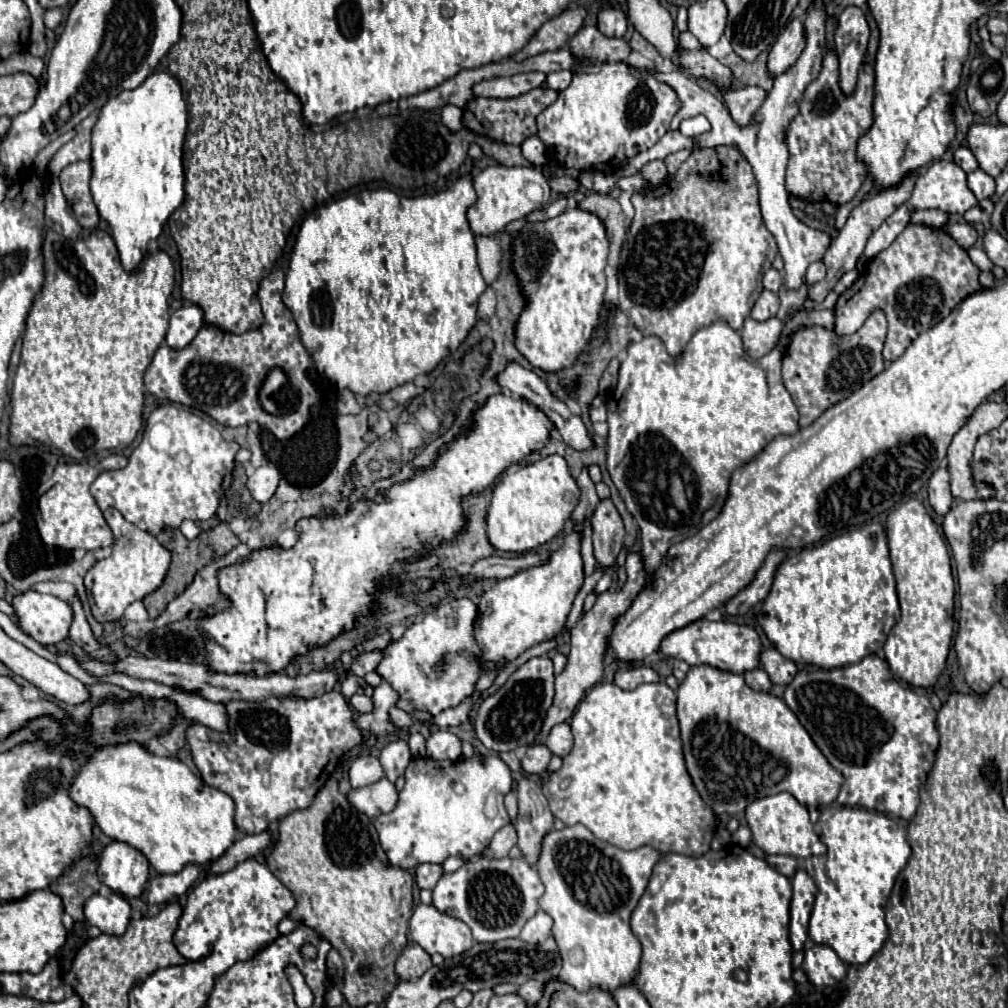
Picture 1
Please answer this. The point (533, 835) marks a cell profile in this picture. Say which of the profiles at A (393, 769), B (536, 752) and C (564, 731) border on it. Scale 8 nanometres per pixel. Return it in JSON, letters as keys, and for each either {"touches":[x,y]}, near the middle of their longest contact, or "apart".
{"A":"apart","B":{"touches":[530,776]},"C":"apart"}

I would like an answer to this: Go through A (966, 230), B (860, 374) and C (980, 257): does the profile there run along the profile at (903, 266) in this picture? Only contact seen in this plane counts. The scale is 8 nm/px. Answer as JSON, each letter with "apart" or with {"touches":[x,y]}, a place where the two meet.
{"A":{"touches":[954,239]},"B":{"touches":[861,325]},"C":{"touches":[973,261]}}

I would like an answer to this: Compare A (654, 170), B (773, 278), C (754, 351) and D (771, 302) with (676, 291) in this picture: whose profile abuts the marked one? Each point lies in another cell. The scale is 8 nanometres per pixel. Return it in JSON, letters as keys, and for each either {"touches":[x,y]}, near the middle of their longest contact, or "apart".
{"A":{"touches":[661,183]},"B":{"touches":[762,276]},"C":{"touches":[743,323]},"D":{"touches":[754,303]}}

